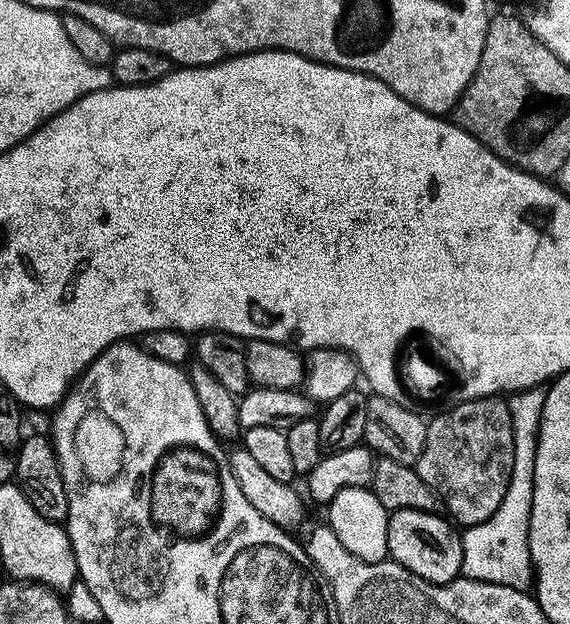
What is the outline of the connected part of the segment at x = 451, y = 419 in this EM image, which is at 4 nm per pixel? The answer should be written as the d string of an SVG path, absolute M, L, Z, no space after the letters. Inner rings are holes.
M500 396L472 400L428 421L427 450L415 467L426 489L441 499L452 523L462 529L495 518L503 498L507 498L515 466L513 412L507 401Z

